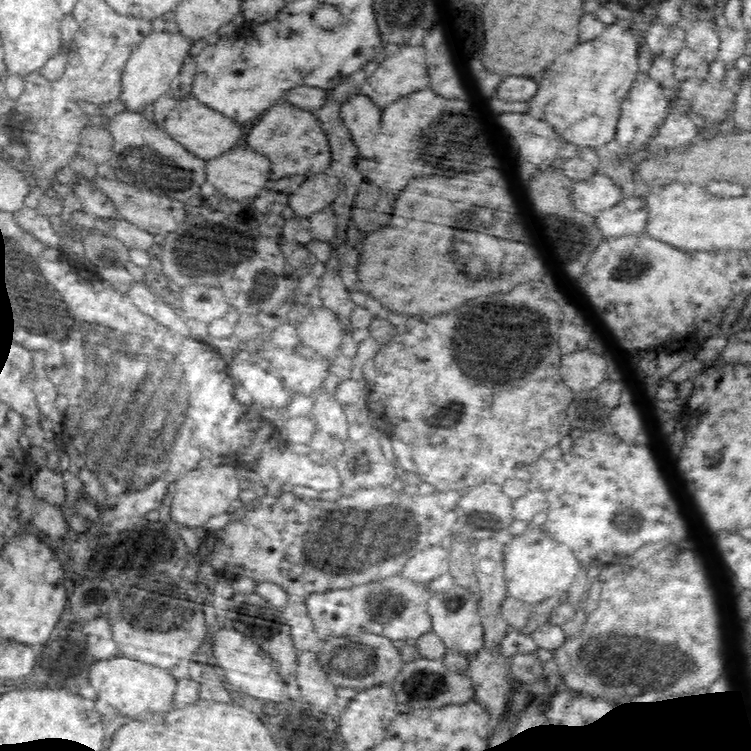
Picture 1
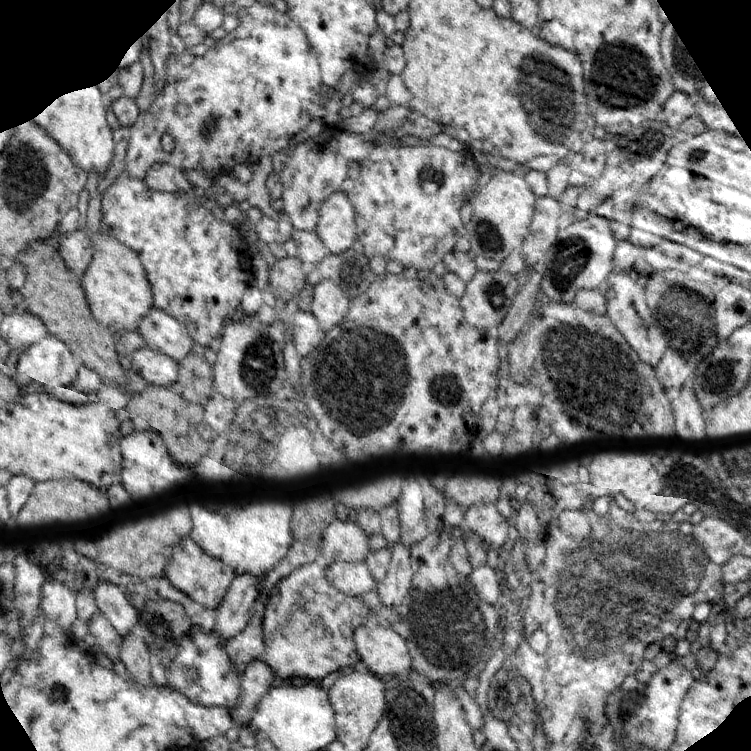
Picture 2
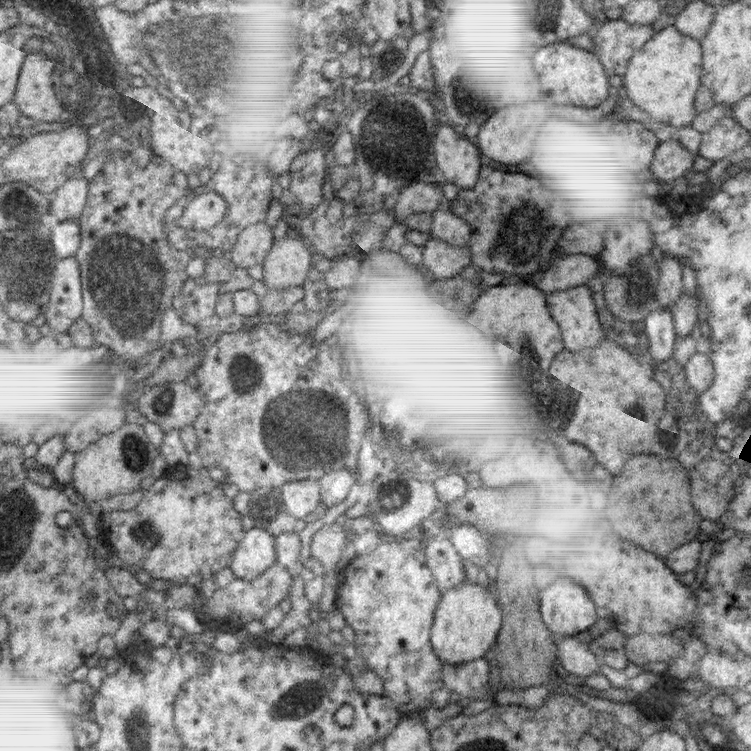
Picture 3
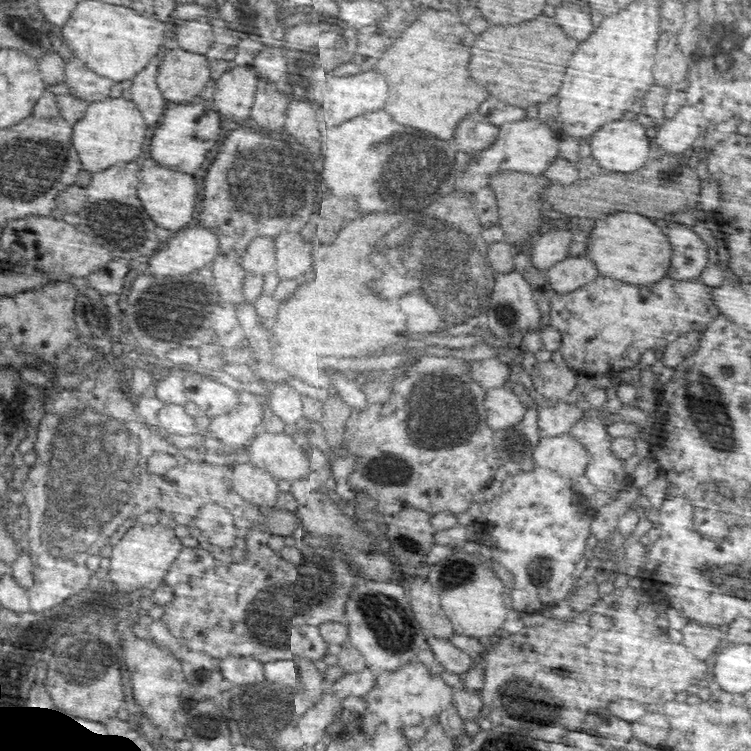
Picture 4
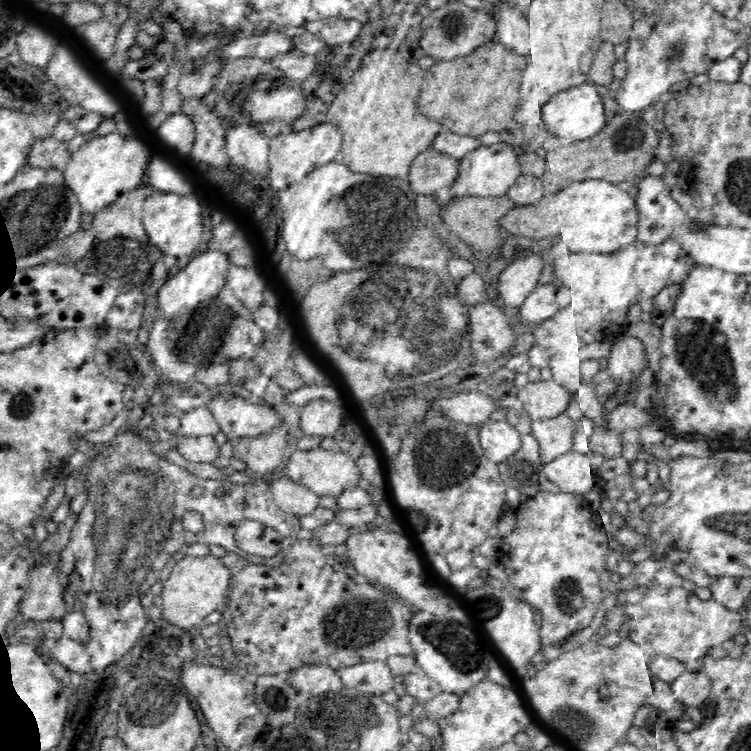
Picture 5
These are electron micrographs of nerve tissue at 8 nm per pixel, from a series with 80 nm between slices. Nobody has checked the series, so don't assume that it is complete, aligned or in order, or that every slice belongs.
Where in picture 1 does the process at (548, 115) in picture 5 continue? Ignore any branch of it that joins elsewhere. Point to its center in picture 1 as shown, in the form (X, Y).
(641, 112)

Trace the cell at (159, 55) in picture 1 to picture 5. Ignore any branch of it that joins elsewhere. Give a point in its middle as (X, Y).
(108, 167)

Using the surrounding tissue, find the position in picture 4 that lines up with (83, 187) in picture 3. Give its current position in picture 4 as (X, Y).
(194, 655)

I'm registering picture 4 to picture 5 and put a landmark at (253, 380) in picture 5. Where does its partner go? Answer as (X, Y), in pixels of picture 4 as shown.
(225, 361)

